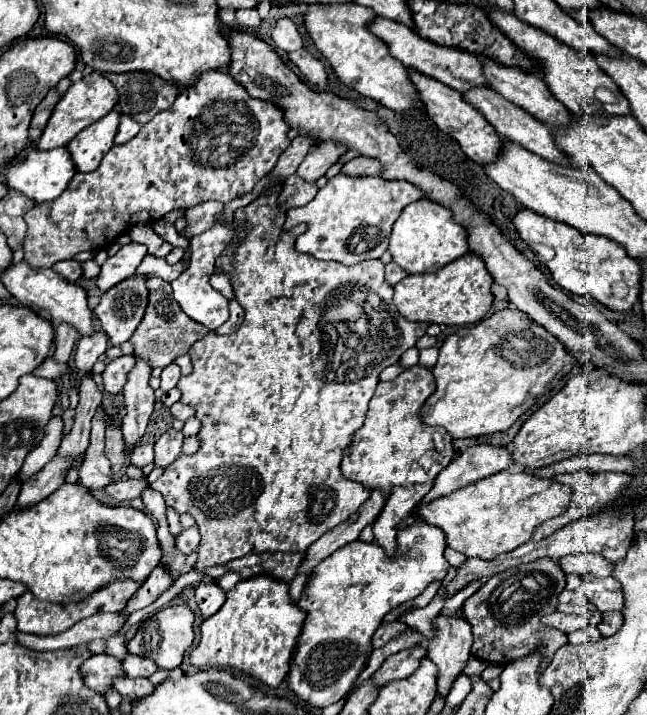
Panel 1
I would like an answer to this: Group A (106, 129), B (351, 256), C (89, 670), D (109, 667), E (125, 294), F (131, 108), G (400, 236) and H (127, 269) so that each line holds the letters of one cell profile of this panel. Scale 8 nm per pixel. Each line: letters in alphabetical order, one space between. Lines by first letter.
A
B
C D
E
F
G
H

